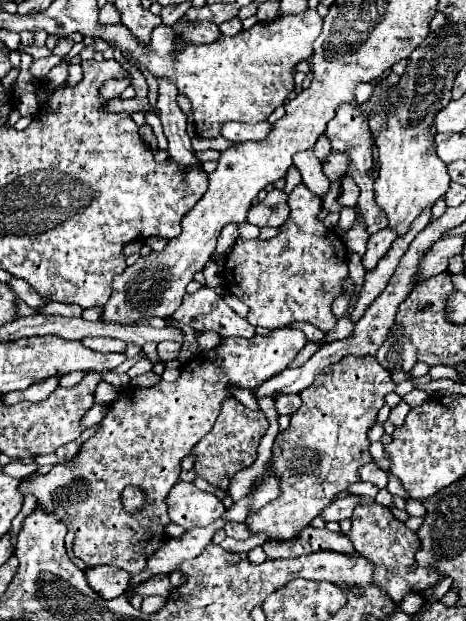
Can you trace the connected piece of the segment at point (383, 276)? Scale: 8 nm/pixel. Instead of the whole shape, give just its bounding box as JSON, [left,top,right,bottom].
[352,210,430,320]

